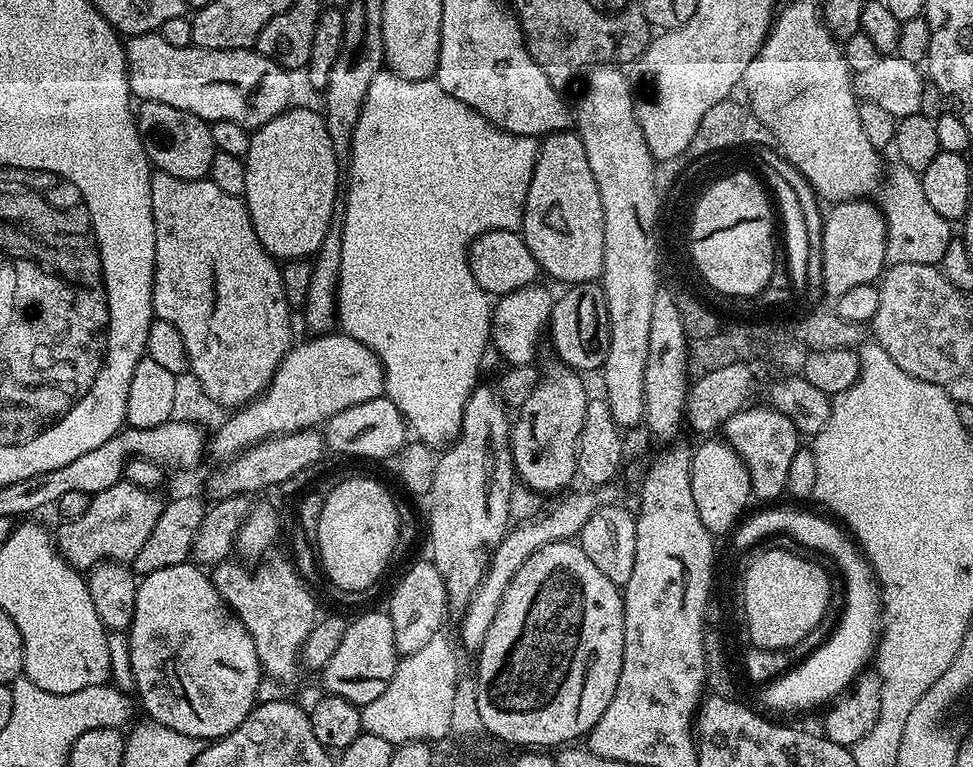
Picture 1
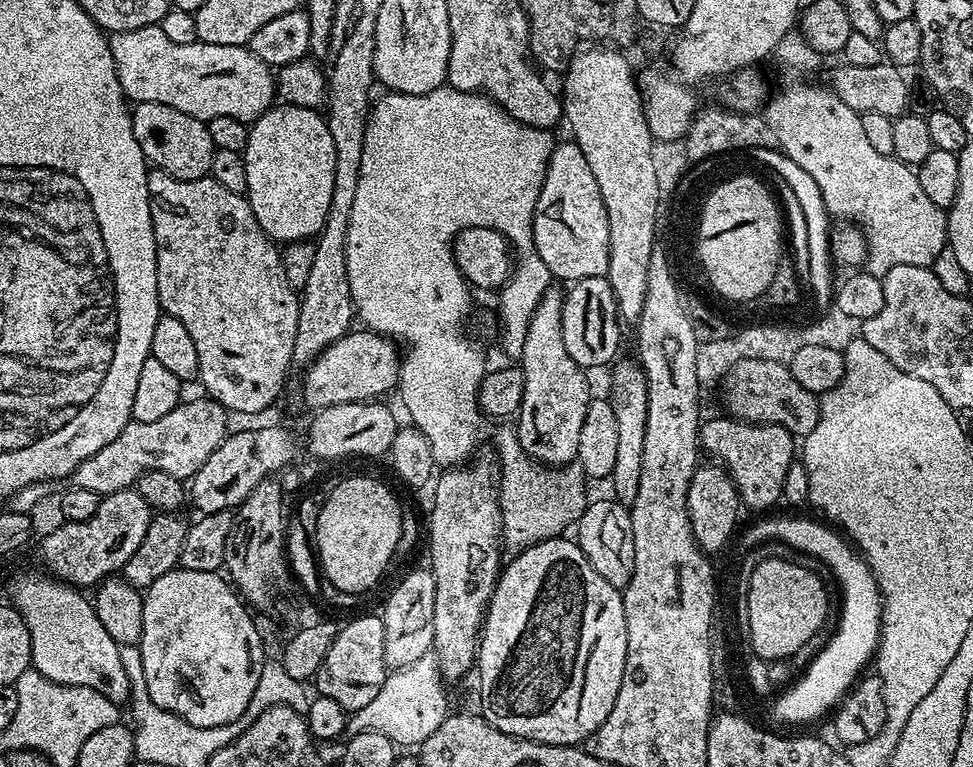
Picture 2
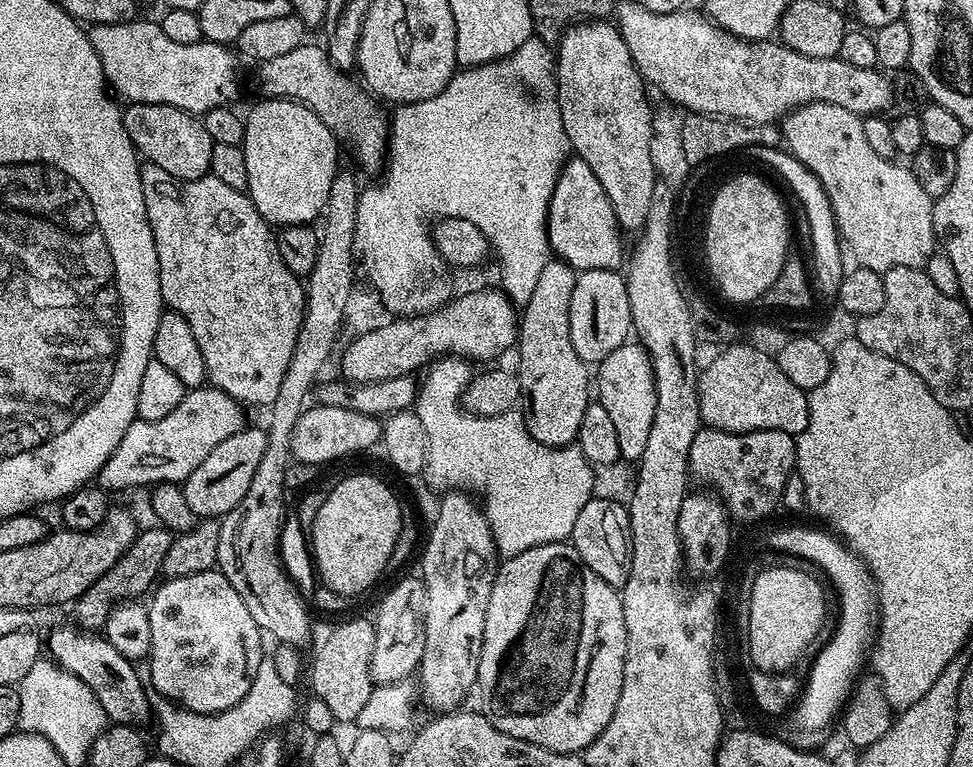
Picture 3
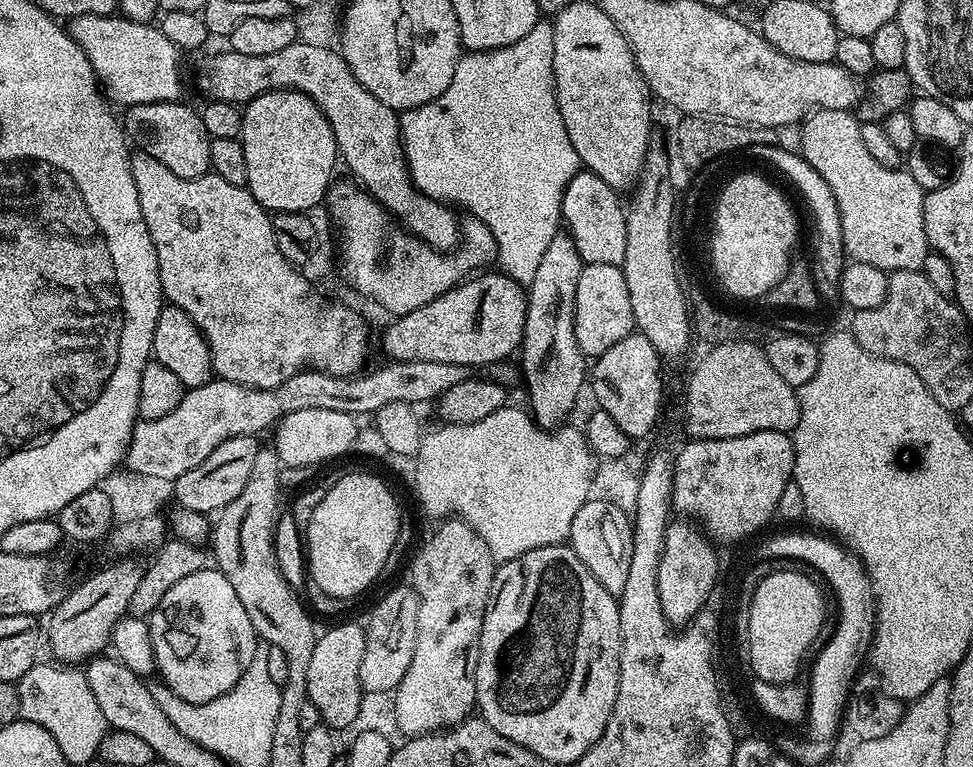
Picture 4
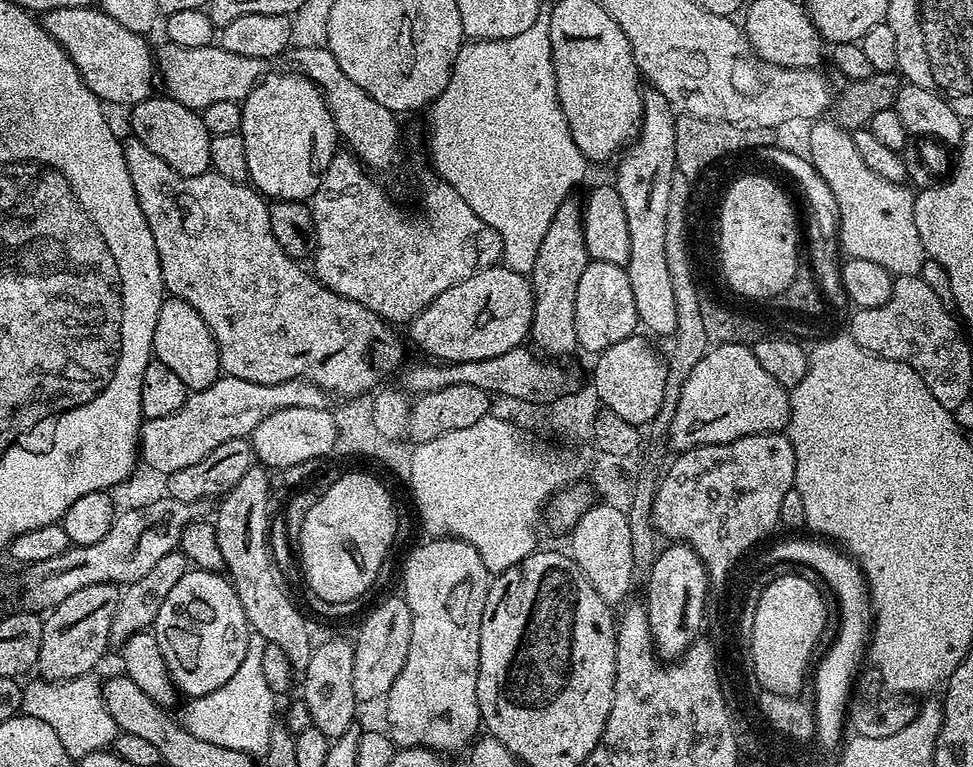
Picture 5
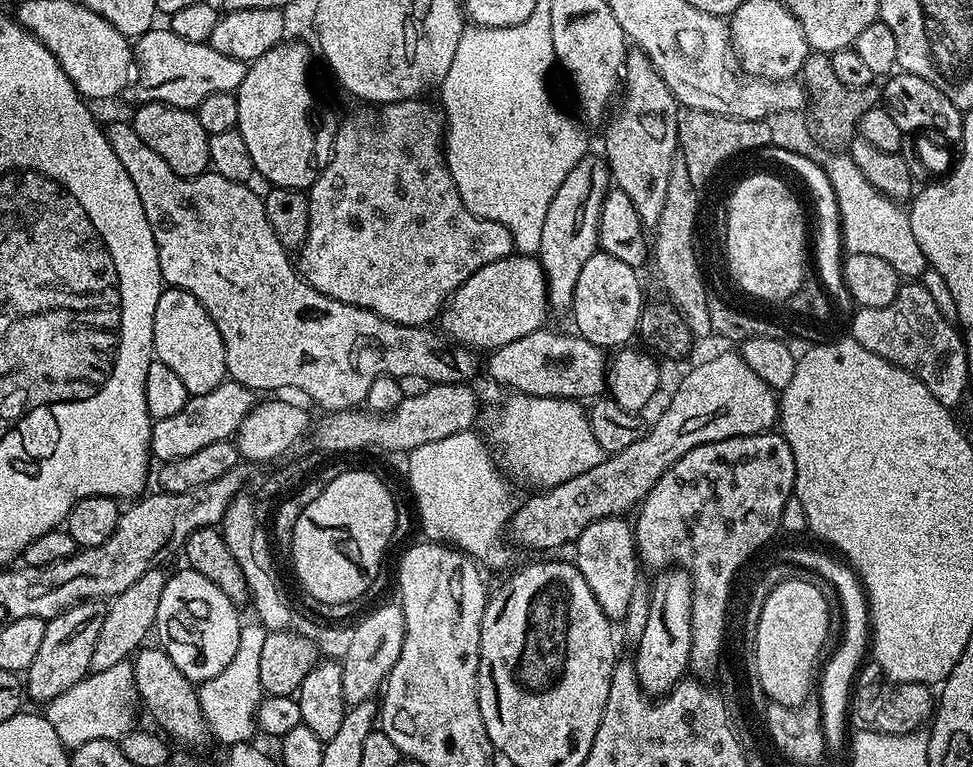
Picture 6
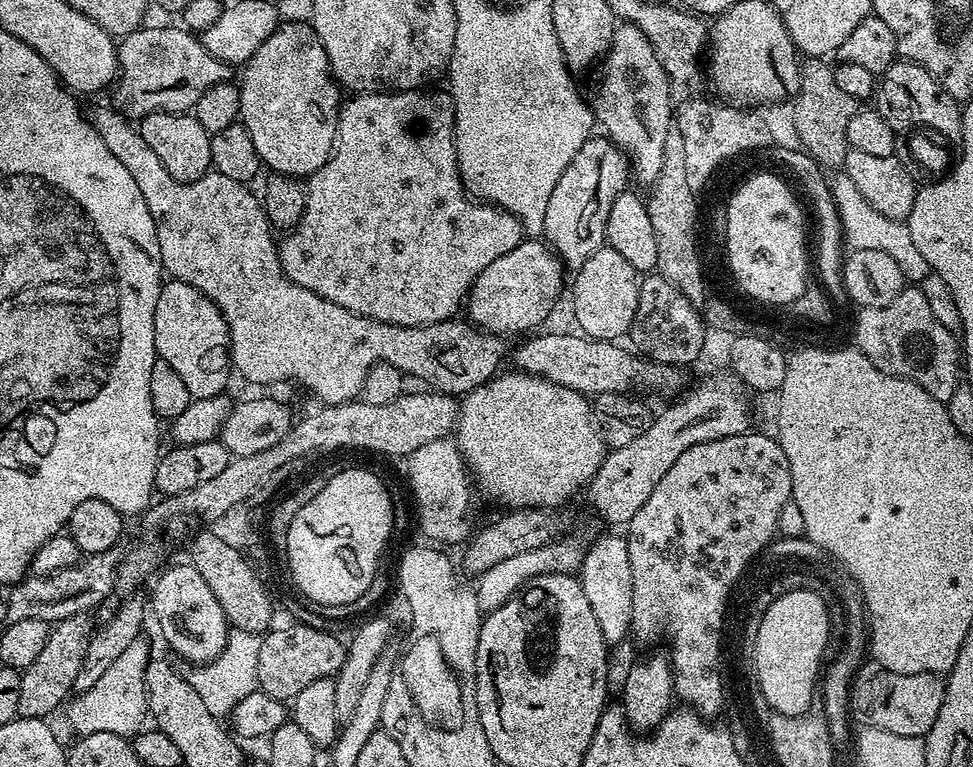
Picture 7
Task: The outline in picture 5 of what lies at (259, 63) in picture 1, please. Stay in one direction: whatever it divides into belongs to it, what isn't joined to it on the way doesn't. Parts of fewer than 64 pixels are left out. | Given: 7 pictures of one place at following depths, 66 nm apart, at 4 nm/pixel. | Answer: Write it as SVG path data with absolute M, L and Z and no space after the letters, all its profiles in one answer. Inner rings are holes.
M99 7L67 8L66 10L50 10L43 13L44 28L66 50L70 62L82 74L86 86L90 86L93 94L105 105L125 104L131 106L142 102L147 96L153 95L152 76L154 80L154 48L148 45L143 35L134 30L126 30L119 22L114 22L110 14L100 11Z

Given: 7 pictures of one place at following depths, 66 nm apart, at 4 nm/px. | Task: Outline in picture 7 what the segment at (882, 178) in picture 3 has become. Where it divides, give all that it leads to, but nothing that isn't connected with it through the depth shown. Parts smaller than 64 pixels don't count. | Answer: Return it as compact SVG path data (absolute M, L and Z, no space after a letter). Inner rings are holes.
M833 176L830 180L831 192L840 219L843 243L852 250L882 250L882 254L890 254L890 258L898 262L898 270L902 270L905 281L919 282L926 279L930 275L928 263L922 254L918 254L918 246L914 246L914 238L910 238L907 223L886 218L886 214L878 214L878 210L874 210L874 206L870 206L870 202L858 194L858 186L854 186L848 176Z

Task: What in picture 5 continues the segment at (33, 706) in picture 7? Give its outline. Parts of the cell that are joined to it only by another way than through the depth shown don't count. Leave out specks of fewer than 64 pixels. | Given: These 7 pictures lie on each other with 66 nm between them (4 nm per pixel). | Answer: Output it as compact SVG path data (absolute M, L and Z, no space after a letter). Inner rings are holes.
M99 584L98 586L85 586L82 590L74 590L66 602L58 602L56 608L51 609L43 617L42 650L38 650L36 668L39 675L46 680L73 680L79 676L95 673L100 659L110 649L110 622L114 622L114 610L118 610L121 589L114 584Z

